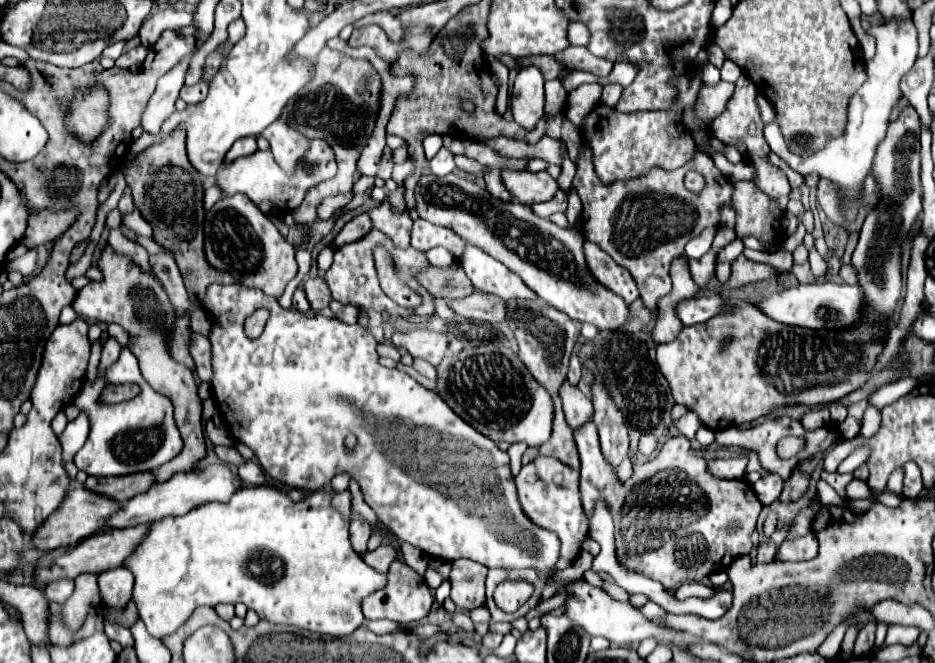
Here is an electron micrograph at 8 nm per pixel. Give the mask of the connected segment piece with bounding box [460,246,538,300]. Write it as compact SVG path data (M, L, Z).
M468 246L460 262L476 290L498 294L506 300L536 300L538 296L502 262L494 260L480 248Z

